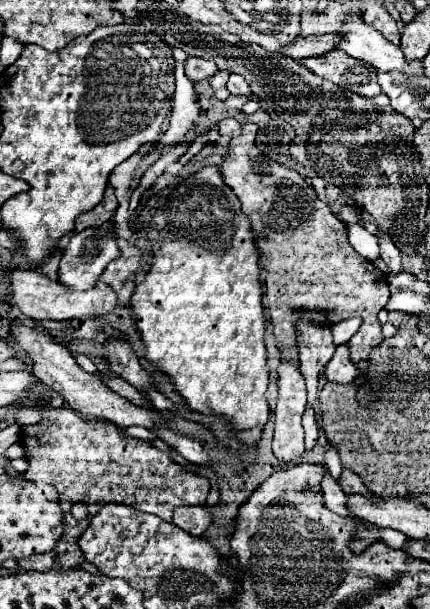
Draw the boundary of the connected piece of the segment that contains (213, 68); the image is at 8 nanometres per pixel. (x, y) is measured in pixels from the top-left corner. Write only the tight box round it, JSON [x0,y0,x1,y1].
[186,56,218,82]

